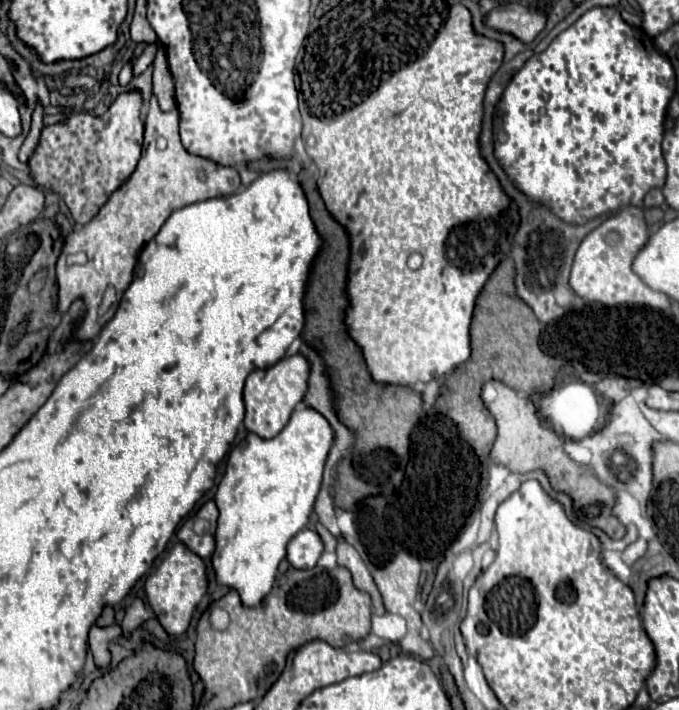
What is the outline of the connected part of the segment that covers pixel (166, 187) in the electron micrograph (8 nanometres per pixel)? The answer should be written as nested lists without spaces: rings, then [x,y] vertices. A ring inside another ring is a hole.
[[[152,96],[146,116],[142,158],[136,170],[118,190],[112,192],[108,202],[100,208],[98,216],[94,216],[86,226],[74,232],[72,238],[68,238],[64,244],[62,256],[80,250],[88,254],[88,264],[84,266],[72,266],[62,256],[56,264],[56,278],[60,288],[58,312],[64,314],[76,298],[84,298],[86,304],[86,316],[76,330],[76,340],[92,340],[100,334],[104,324],[112,318],[112,312],[108,312],[106,316],[98,316],[98,308],[102,304],[106,288],[114,284],[114,276],[134,276],[134,266],[144,244],[158,234],[158,230],[174,210],[214,196],[234,194],[242,184],[240,174],[234,168],[220,166],[212,160],[194,156],[184,150],[178,134],[178,122],[178,110],[162,112],[156,96]],[[200,168],[206,172],[208,180],[198,178]]]

